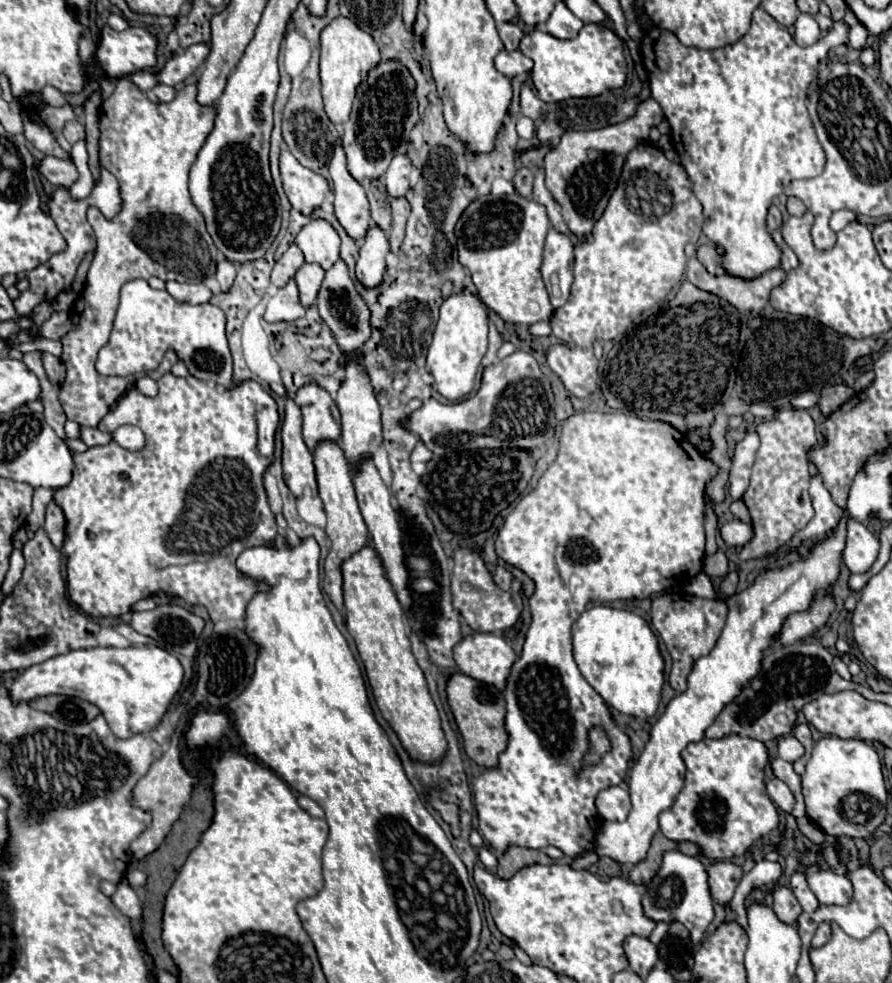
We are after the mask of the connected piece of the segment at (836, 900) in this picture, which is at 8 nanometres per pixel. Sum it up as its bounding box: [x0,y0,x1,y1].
[801,864,853,904]

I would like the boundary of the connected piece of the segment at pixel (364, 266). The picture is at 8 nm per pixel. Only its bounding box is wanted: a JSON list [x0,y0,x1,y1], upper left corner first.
[357,224,389,288]

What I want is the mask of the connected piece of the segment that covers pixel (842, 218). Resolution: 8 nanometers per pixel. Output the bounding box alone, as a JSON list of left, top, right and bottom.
[829,210,855,232]

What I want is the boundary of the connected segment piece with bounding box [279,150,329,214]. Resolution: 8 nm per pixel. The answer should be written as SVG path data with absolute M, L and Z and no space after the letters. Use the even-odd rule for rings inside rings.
M289 150L281 152L279 170L285 196L289 198L292 208L301 214L311 214L321 206L323 196L329 192L329 184L321 174L301 166Z

